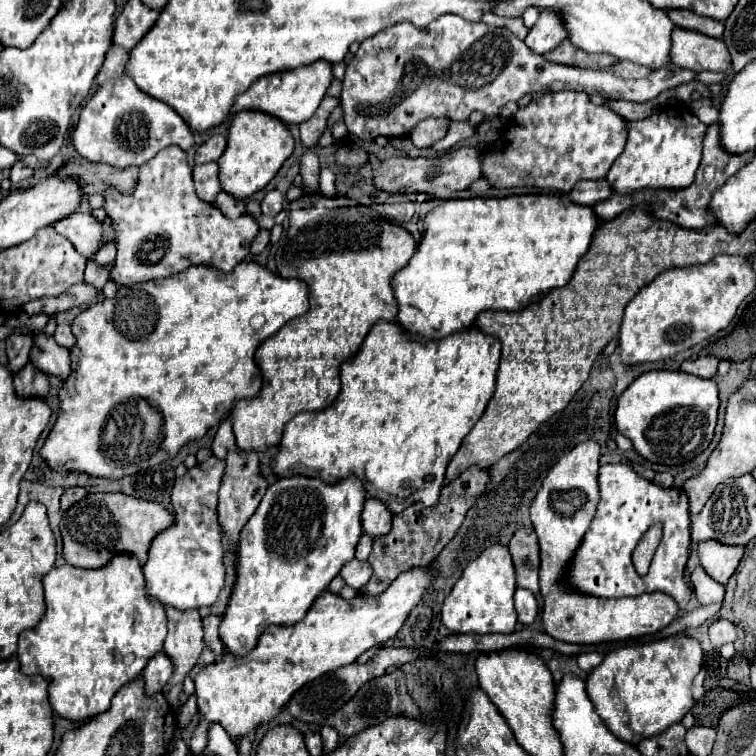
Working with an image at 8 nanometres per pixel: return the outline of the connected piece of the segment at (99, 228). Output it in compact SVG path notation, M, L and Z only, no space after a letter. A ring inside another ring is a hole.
M90 212L70 214L62 220L58 220L54 224L54 228L58 234L68 238L74 244L74 248L86 258L94 258L98 254L98 250L102 248L104 224L98 222Z

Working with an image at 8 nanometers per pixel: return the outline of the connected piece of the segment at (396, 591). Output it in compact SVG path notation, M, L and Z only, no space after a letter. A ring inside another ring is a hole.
M432 566L402 572L378 596L356 594L346 600L326 590L314 600L310 612L298 624L266 628L252 654L234 656L226 652L220 662L202 668L194 678L202 718L200 728L192 734L190 752L200 754L204 750L208 724L222 724L228 734L238 740L256 726L270 722L290 696L306 682L344 664L352 664L368 648L384 644L396 636L408 618L408 612L412 612L412 608L416 608L424 598L424 588L428 588L428 580L432 580L430 572Z

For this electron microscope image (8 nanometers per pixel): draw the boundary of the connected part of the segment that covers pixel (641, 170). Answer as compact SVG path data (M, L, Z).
M686 104L660 108L644 120L636 120L628 128L624 152L616 158L606 174L614 192L630 194L640 188L686 188L692 184L700 154L706 124Z

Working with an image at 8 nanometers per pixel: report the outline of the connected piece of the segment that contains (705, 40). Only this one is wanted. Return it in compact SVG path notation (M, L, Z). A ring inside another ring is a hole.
M676 28L672 34L672 64L690 68L694 72L724 72L734 76L730 52L724 40L704 36L700 32Z

